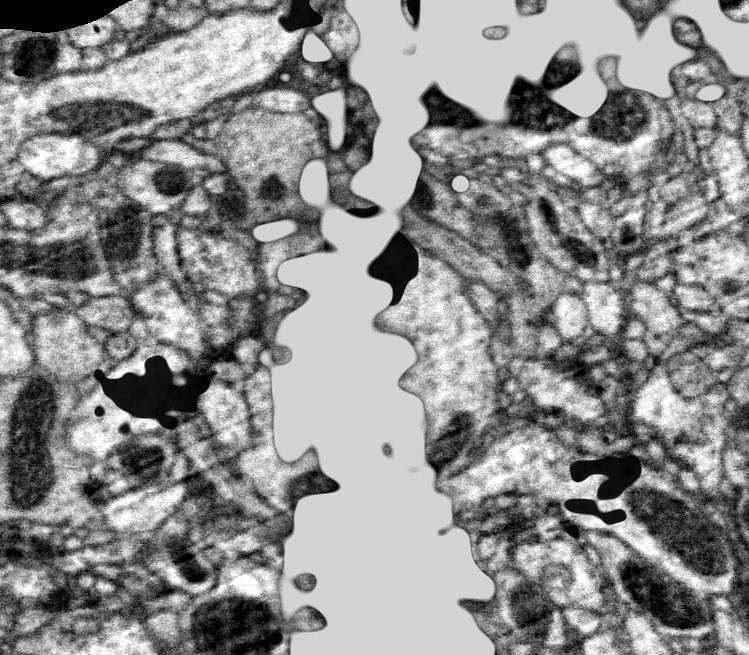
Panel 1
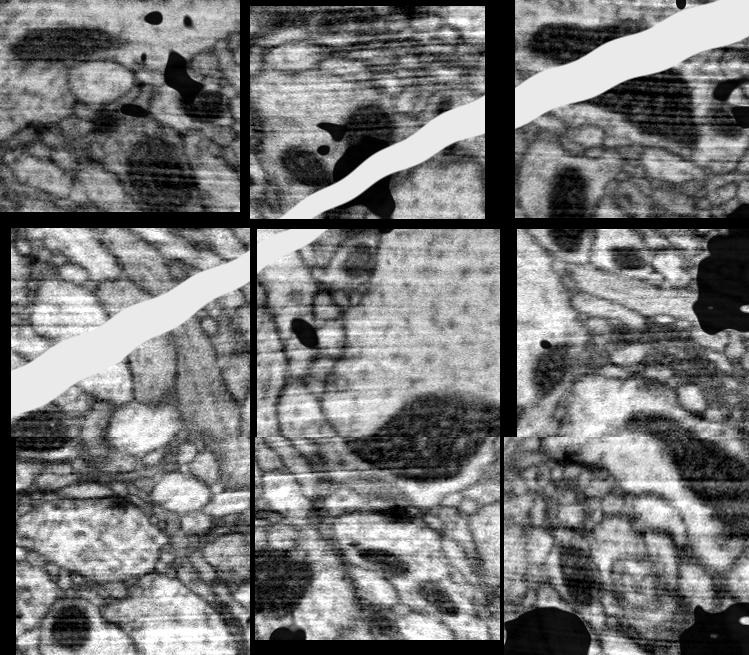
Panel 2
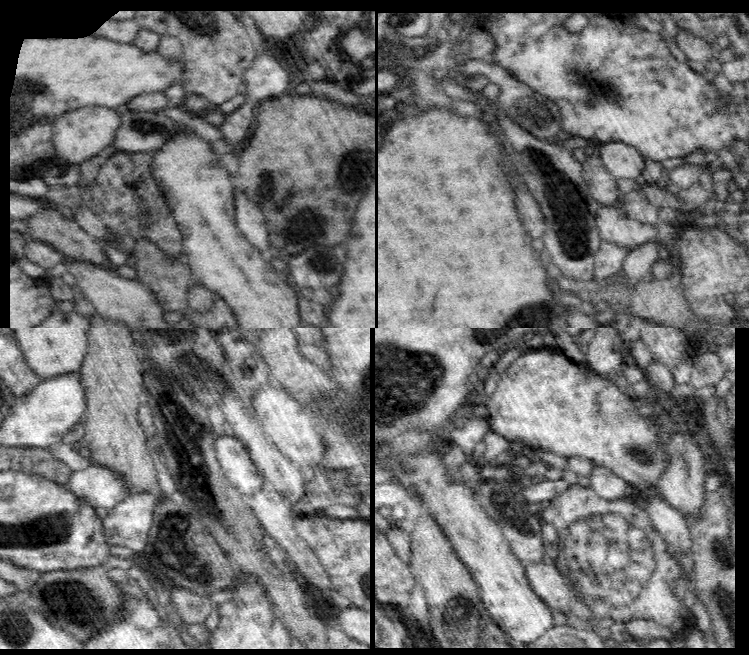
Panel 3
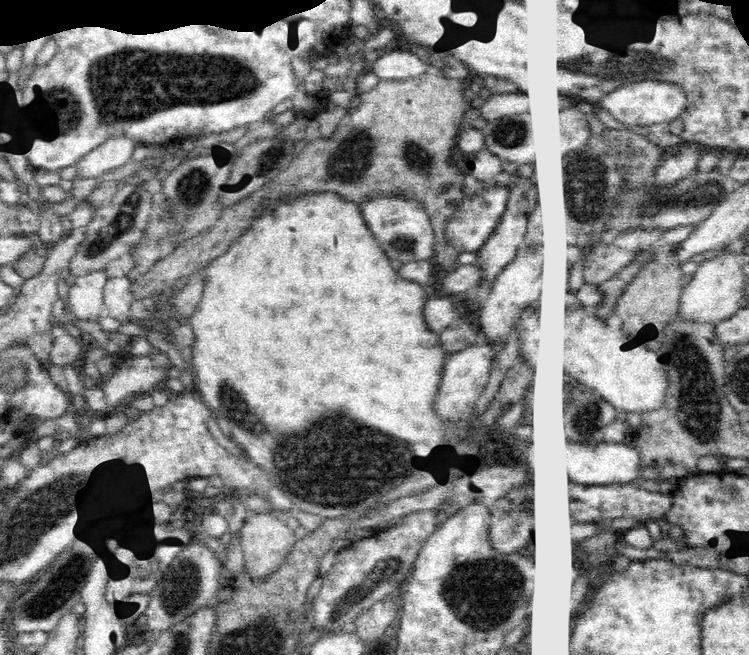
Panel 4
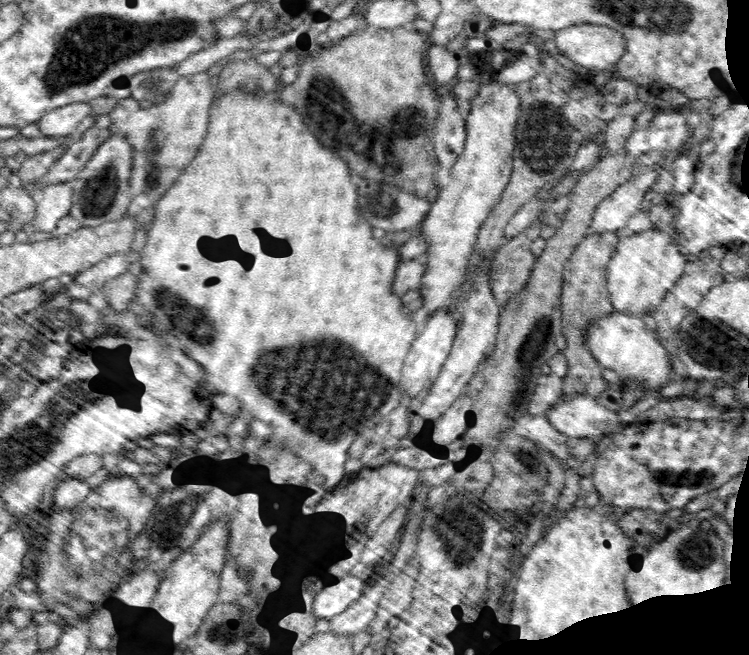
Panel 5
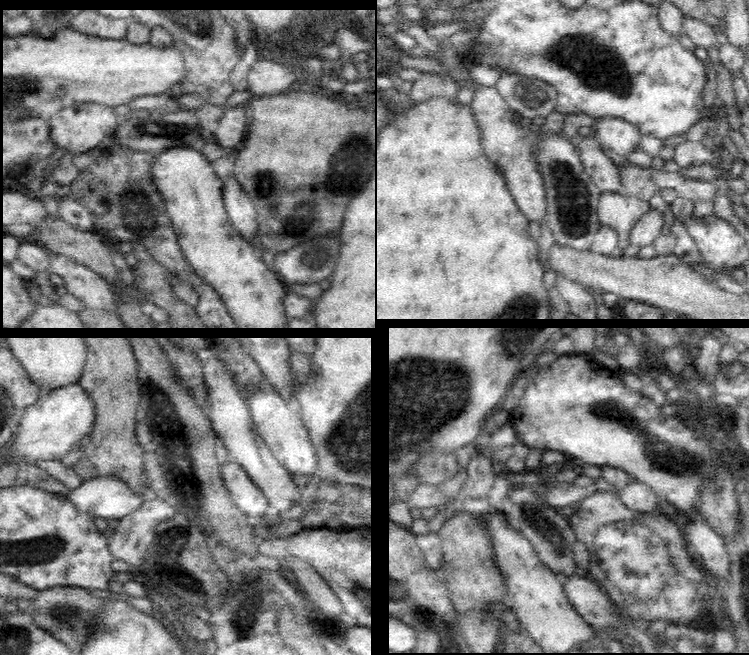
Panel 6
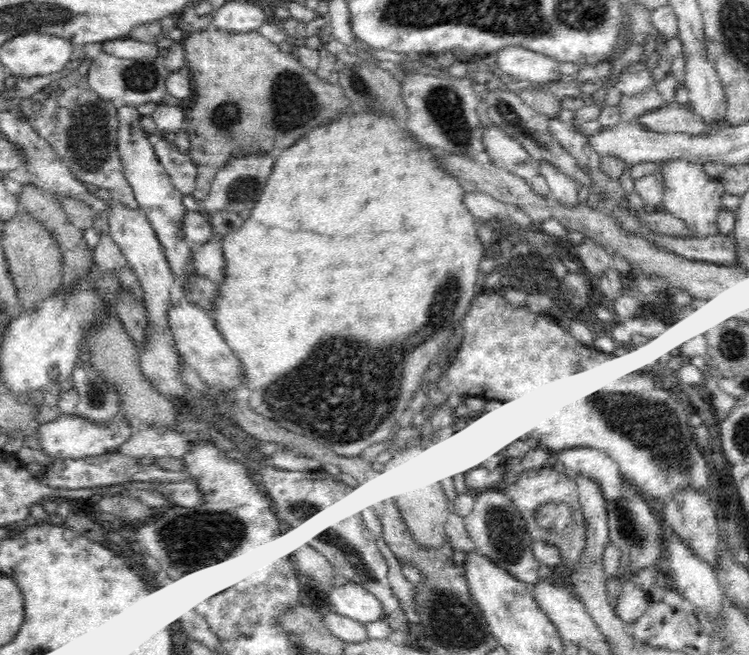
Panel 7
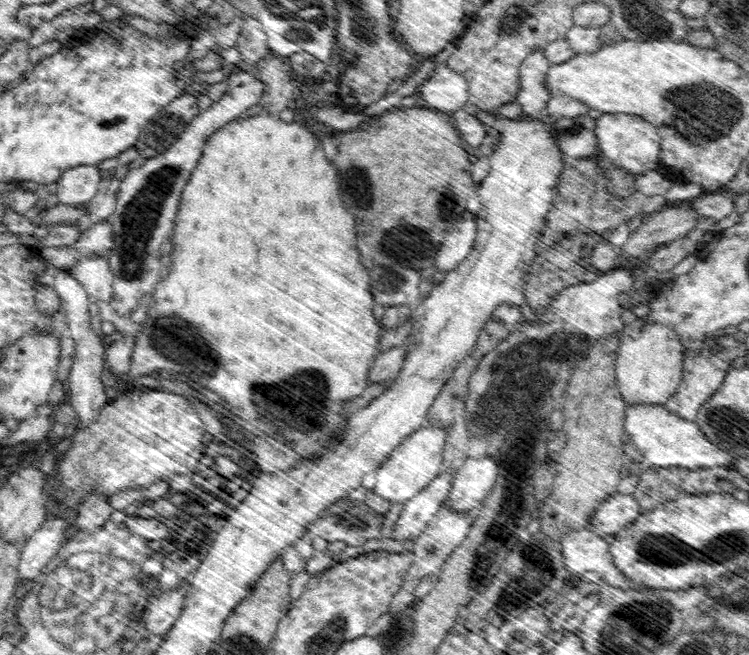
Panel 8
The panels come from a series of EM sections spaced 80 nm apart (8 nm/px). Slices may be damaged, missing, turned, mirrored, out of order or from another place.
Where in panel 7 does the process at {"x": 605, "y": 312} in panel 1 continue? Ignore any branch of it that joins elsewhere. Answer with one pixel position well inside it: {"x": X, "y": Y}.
{"x": 563, "y": 188}

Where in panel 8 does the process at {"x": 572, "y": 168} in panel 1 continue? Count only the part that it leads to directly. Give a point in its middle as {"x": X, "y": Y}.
{"x": 77, "y": 186}

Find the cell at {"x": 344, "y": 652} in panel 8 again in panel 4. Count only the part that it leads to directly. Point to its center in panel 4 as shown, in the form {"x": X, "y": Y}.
{"x": 339, "y": 650}

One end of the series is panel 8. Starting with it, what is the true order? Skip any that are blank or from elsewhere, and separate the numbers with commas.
8, 3, 6, 5, 2, 7, 4, 1

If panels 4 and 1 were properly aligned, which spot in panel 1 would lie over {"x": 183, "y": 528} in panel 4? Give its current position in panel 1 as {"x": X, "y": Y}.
{"x": 522, "y": 545}

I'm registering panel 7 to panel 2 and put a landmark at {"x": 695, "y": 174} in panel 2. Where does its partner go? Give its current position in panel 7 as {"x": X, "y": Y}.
{"x": 563, "y": 72}

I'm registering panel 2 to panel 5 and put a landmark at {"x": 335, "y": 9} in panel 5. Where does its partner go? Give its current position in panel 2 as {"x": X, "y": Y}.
{"x": 343, "y": 47}

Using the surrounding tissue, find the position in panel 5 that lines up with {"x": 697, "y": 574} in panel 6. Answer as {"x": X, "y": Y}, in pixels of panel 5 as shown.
{"x": 30, "y": 567}

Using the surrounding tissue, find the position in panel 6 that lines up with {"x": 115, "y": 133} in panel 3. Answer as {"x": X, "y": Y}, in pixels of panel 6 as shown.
{"x": 107, "y": 132}

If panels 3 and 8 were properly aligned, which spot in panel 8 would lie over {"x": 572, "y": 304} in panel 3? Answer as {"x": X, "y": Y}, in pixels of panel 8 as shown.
{"x": 136, "y": 324}

